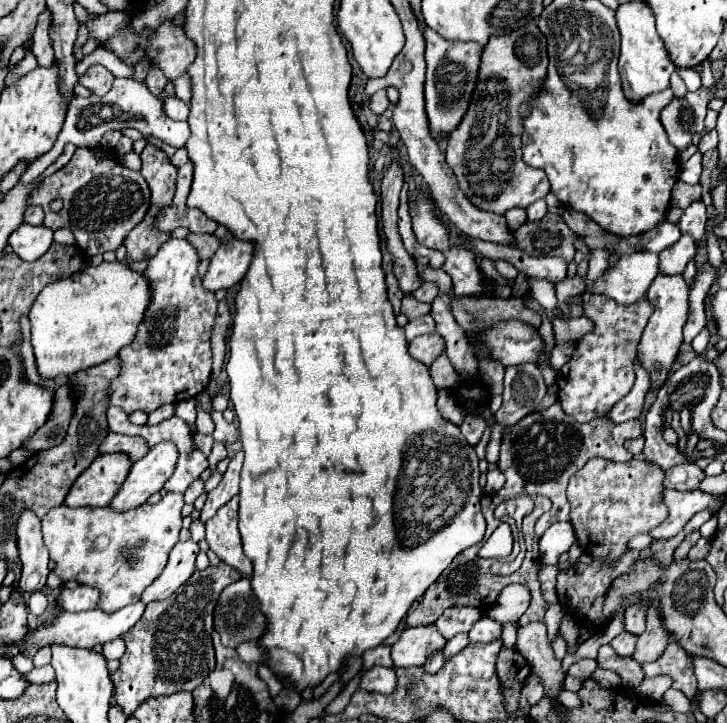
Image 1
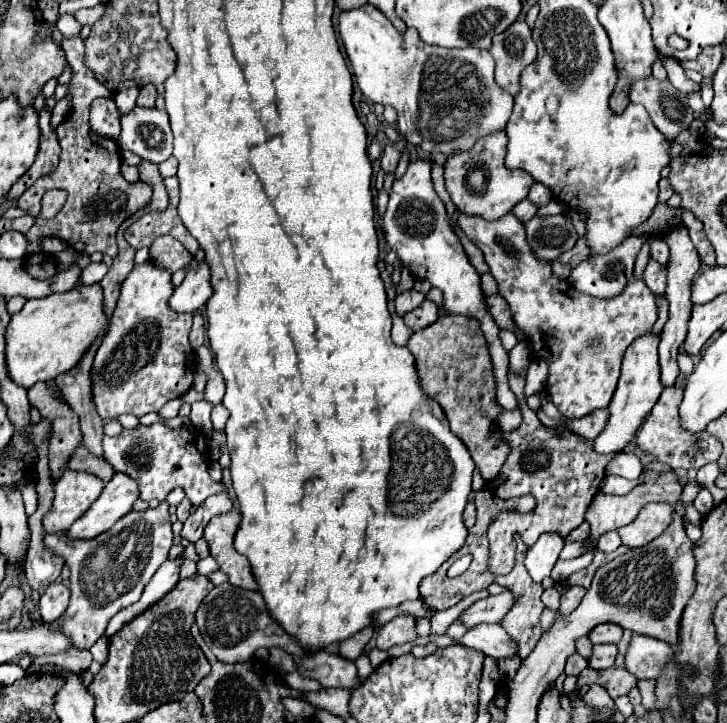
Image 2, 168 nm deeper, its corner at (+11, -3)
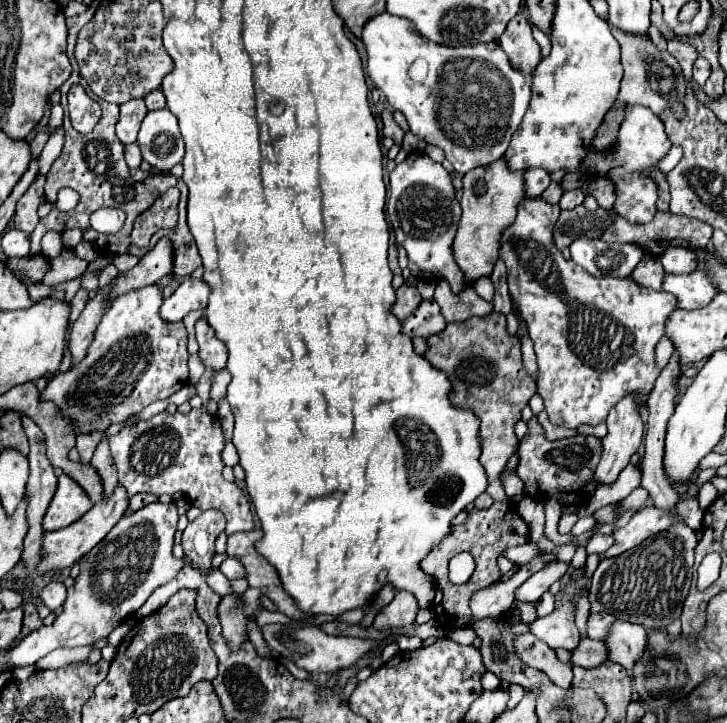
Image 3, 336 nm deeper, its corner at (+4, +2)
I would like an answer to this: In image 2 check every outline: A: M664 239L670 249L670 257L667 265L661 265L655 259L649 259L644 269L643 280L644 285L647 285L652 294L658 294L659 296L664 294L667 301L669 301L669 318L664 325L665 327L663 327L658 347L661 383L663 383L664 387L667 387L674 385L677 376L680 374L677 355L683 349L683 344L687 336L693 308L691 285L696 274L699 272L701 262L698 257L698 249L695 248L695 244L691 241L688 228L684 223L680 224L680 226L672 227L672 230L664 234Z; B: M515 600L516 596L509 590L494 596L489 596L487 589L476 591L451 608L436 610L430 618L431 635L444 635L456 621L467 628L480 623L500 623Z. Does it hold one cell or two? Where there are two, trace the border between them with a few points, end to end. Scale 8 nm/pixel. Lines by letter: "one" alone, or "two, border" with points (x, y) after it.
A: two, border (666, 265), (666, 279), (664, 293)
B: two, border (489, 596), (475, 600), (457, 620)

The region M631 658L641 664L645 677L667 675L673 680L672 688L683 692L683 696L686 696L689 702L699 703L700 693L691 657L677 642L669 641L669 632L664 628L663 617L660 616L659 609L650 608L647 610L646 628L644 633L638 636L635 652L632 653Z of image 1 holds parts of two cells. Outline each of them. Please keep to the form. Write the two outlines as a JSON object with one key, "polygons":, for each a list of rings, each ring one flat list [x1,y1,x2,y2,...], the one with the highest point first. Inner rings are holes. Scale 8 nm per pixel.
{"polygons":[[[650,608,647,610,646,628,638,636,631,658,641,665,656,661,664,655,669,643,669,632,664,628,659,609]],[[671,641,669,646,665,649,663,656,660,656,656,661,641,665,641,668,644,670,645,677,659,675,669,676,671,680,673,680,672,688,683,692,683,696,686,696,689,702,699,703,700,693,698,691,695,672,693,672,693,666,691,664,691,657,677,642]]]}

